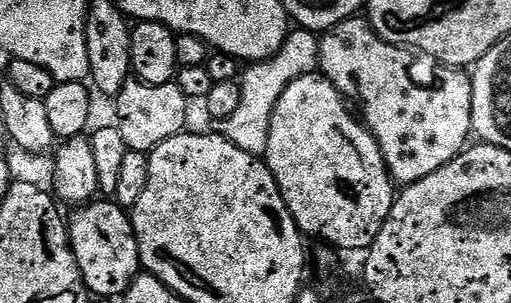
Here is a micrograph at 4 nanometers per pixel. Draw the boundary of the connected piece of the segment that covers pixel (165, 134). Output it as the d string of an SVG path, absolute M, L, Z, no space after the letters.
M131 79L124 83L116 98L118 104L118 118L116 124L120 135L124 135L127 150L149 155L160 143L172 139L177 133L183 132L186 125L186 105L188 99L184 91L174 81L163 85L144 83Z

